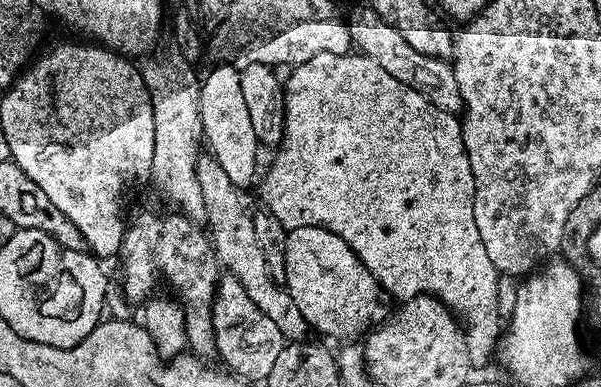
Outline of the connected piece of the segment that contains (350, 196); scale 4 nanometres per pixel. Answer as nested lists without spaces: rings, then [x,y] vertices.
[[[351,51],[332,55],[321,53],[316,59],[308,59],[308,63],[293,66],[289,70],[290,78],[284,81],[286,90],[286,118],[284,119],[284,135],[281,145],[277,146],[274,162],[262,181],[262,201],[265,212],[276,215],[280,223],[287,231],[319,225],[344,239],[352,251],[372,271],[372,275],[382,284],[383,289],[391,298],[399,302],[412,299],[416,295],[426,293],[430,297],[436,297],[450,308],[450,312],[457,315],[464,322],[466,330],[466,342],[470,352],[471,366],[486,365],[495,356],[500,340],[500,320],[497,315],[497,279],[499,271],[492,267],[492,259],[484,251],[484,243],[480,243],[480,231],[476,231],[476,219],[474,218],[474,180],[472,179],[472,167],[468,163],[468,155],[462,138],[462,123],[455,114],[448,111],[440,111],[420,91],[412,91],[400,79],[392,79],[376,59],[365,57],[363,53]]]

